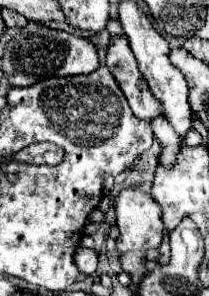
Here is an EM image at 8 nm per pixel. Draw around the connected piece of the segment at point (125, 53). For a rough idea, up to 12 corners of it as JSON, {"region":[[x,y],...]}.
{"region":[[113,37],[107,67],[135,117],[163,117],[139,73],[127,37]]}

